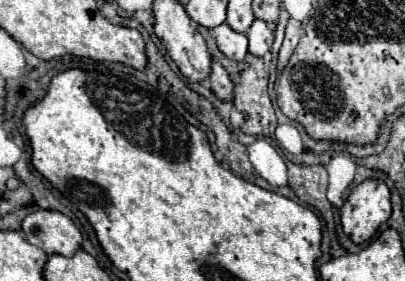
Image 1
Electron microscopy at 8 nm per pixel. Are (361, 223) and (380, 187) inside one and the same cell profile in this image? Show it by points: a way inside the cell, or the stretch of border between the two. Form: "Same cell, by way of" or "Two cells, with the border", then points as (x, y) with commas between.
Same cell, by way of (366, 207), (376, 196)

